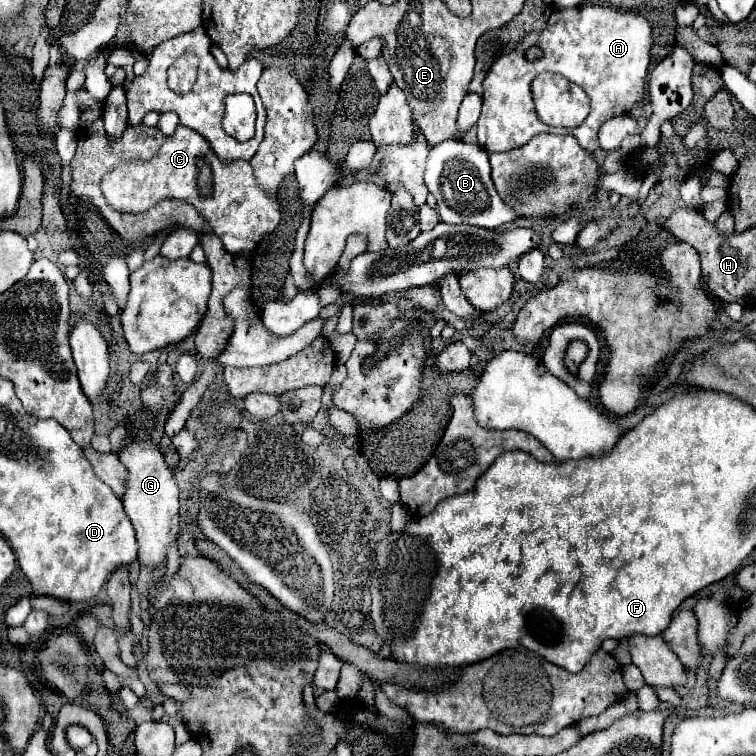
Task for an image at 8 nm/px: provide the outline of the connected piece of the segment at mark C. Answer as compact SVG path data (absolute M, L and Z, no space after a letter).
M177 126L177 130L167 136L167 140L163 142L163 146L159 148L159 152L155 154L155 158L151 162L127 162L119 168L115 168L113 172L105 174L103 178L103 192L107 202L119 210L119 212L145 212L151 206L155 206L161 200L185 200L189 204L193 204L203 218L211 224L213 232L221 238L225 250L233 256L237 256L239 252L245 252L249 248L255 248L265 234L273 232L273 228L279 224L279 204L277 198L273 194L267 194L259 188L255 176L253 176L253 168L247 160L219 160L217 154L213 152L213 148L209 146L209 142L195 130L187 128L187 126Z

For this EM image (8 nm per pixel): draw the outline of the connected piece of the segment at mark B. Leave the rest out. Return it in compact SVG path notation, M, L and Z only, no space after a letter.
M445 140L429 150L425 186L437 198L437 212L447 224L473 224L481 228L499 228L517 218L511 206L503 204L493 180L489 154L475 144L461 140Z

